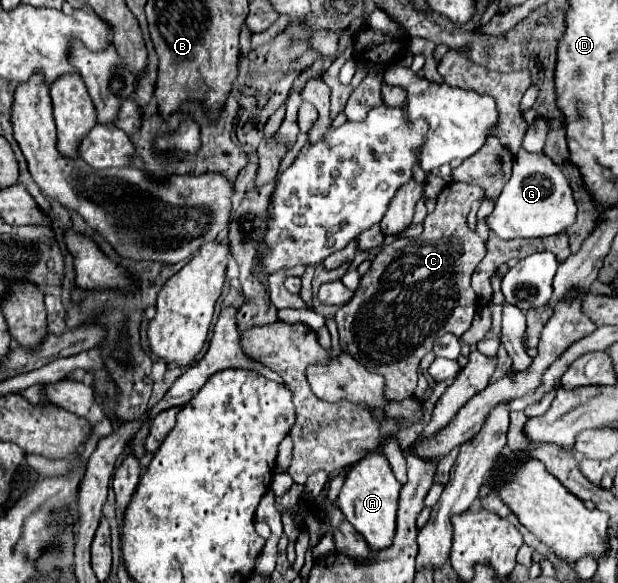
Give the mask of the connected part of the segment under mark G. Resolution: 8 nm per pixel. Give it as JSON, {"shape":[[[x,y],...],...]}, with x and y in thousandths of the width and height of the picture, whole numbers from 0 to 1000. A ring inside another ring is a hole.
{"shape":[[[841,256],[835,262],[832,293],[816,317],[796,369],[786,376],[793,396],[812,410],[832,407],[887,407],[916,396],[932,379],[932,348],[919,307],[906,286],[880,262],[858,262]]]}

